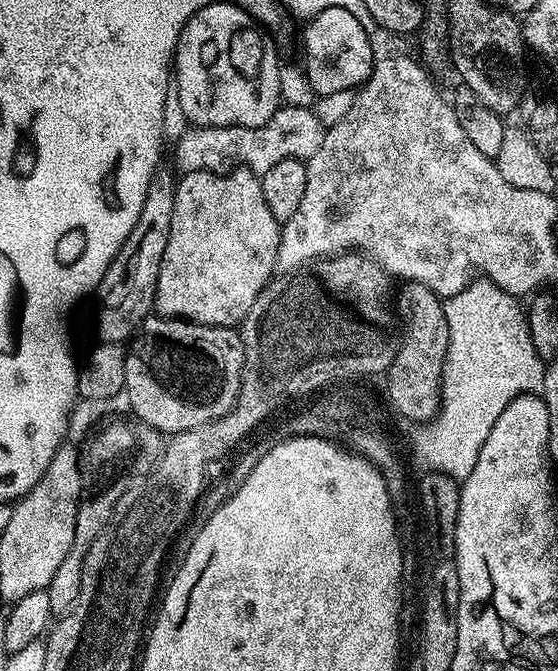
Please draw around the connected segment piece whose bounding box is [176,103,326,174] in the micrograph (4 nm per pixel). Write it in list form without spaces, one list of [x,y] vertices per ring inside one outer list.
[[[287,104],[276,109],[270,122],[257,128],[189,127],[178,141],[180,153],[176,156],[176,164],[180,167],[179,171],[181,173],[201,171],[205,167],[204,159],[207,158],[208,152],[217,152],[220,156],[240,156],[239,163],[257,174],[270,170],[270,166],[275,166],[276,163],[291,156],[296,160],[307,161],[308,157],[318,150],[318,146],[322,146],[326,125],[319,120],[311,107],[295,108],[294,105]]]

